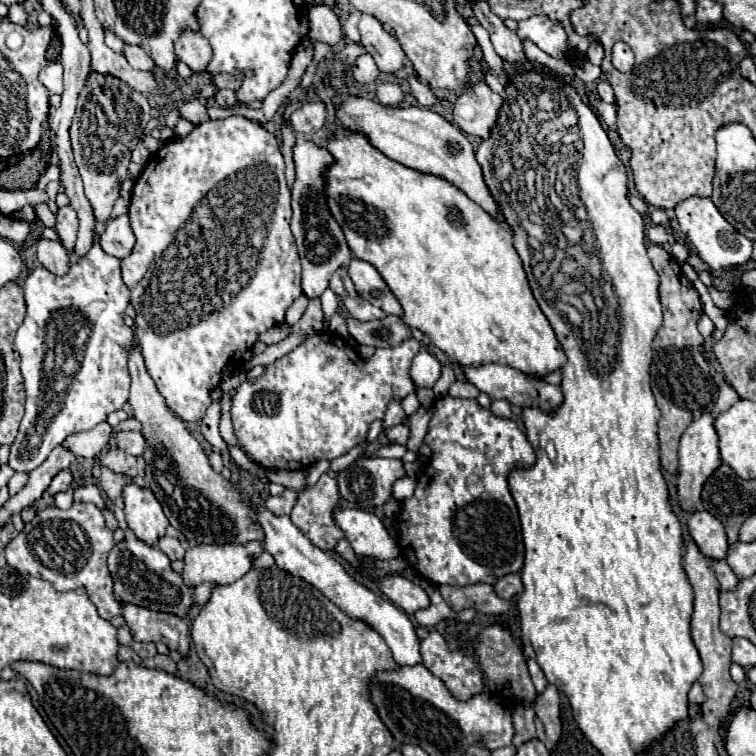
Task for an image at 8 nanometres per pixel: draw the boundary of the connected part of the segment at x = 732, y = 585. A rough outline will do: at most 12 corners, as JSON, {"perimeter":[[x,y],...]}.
{"perimeter":[[725,559],[711,561],[721,591],[737,589],[739,579]]}

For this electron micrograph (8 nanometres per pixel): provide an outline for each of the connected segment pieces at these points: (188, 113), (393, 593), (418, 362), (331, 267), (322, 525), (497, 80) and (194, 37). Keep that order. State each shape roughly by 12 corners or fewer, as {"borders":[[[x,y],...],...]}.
{"borders":[[[201,99],[183,101],[179,117],[199,125],[209,119]],[[401,575],[377,585],[409,615],[431,603],[421,585]],[[421,349],[411,365],[417,387],[433,387],[439,361]],[[293,145],[291,231],[303,293],[321,297],[351,251],[325,201],[325,147]],[[323,473],[299,493],[289,517],[319,549],[343,531],[333,521],[341,495]],[[487,71],[487,85],[507,99],[505,79]],[[185,31],[175,45],[177,61],[195,75],[205,73],[213,57],[201,33]]]}

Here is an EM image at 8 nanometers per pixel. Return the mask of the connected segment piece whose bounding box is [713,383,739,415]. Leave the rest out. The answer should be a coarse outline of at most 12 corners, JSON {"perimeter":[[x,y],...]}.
{"perimeter":[[731,385],[719,387],[713,413],[727,411],[739,399]]}

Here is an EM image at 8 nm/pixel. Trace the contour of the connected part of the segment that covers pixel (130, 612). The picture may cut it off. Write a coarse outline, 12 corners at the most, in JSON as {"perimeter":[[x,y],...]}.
{"perimeter":[[123,605],[135,641],[161,641],[189,655],[183,617]]}

